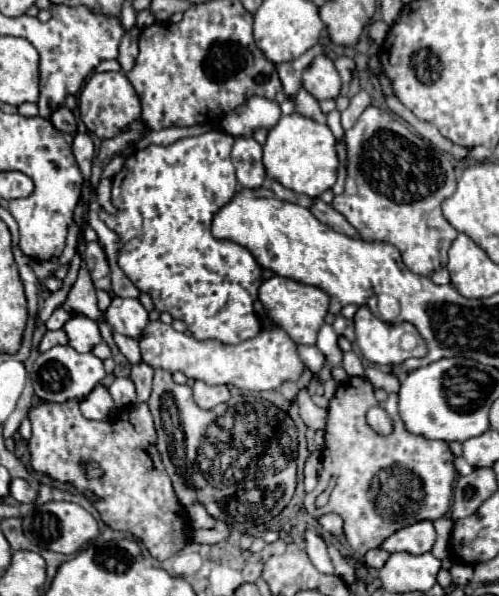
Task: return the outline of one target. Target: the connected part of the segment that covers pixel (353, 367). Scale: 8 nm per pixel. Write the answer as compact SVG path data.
M350 350L350 352L344 354L342 366L344 366L344 370L346 370L348 376L364 376L364 366L362 366L362 362L360 362L360 358L356 356L354 350Z

